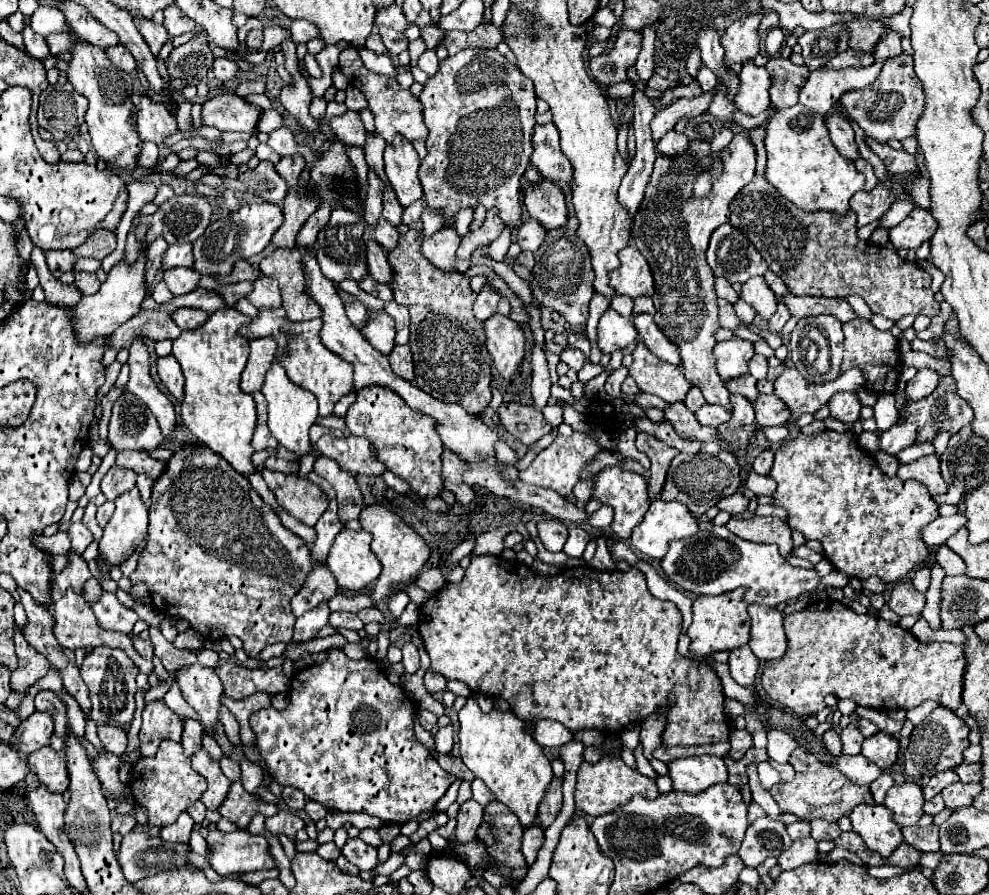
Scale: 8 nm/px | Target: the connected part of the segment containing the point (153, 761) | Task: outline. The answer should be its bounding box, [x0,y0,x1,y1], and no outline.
[128,741,204,827]

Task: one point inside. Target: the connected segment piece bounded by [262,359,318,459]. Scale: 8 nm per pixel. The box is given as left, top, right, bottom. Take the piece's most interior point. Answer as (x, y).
(292, 410)

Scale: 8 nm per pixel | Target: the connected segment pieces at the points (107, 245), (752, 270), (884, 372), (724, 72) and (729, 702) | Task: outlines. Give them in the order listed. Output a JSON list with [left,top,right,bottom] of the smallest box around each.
[[74,231,116,261],[706,223,768,283],[842,319,900,395],[696,29,740,103],[724,699,746,719]]

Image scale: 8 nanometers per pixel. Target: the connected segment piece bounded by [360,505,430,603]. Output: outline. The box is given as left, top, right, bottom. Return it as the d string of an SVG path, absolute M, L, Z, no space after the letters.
M380 505L364 507L360 513L360 523L374 537L372 539L372 553L382 563L382 575L378 577L374 591L370 593L370 597L376 603L380 603L386 597L390 597L394 591L398 591L402 585L414 583L414 579L420 575L424 563L430 557L430 549L422 541L422 537L418 533L414 533L412 527L408 527L398 515L394 515L386 507L380 507Z

